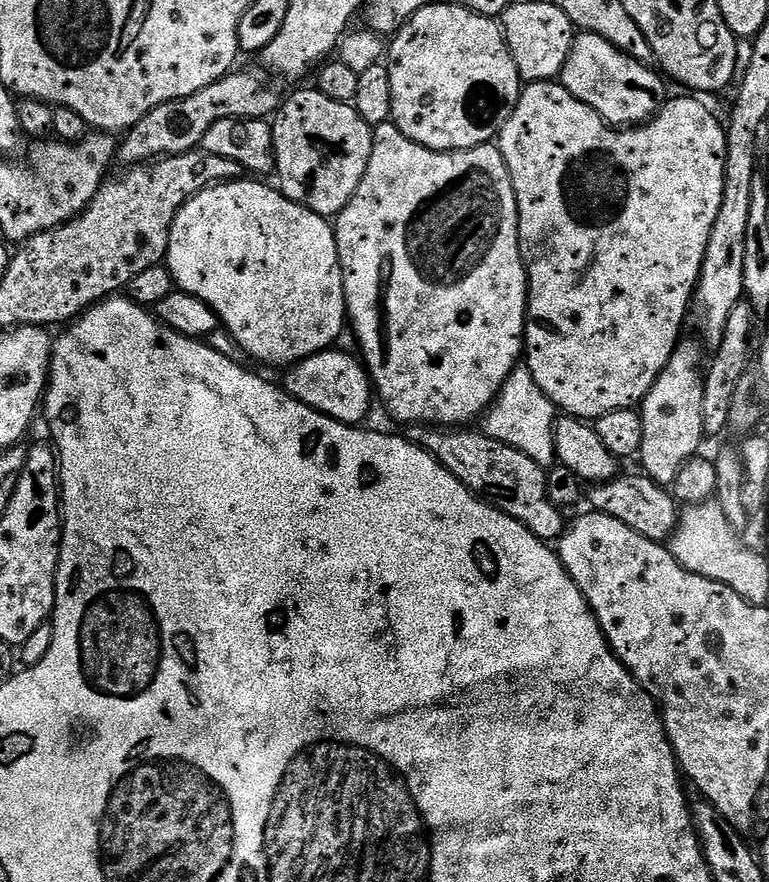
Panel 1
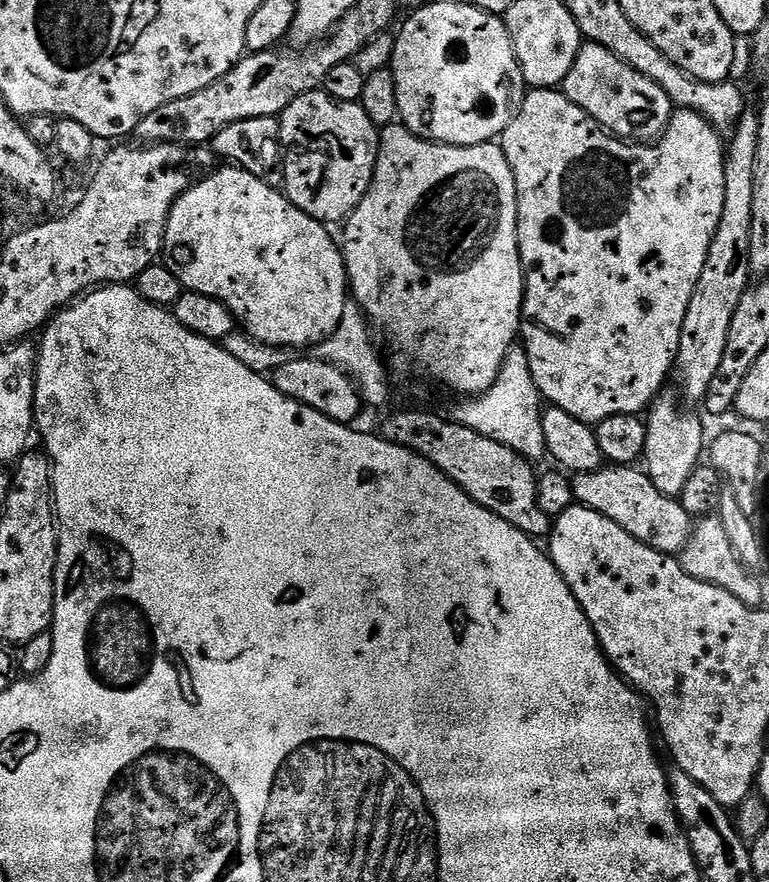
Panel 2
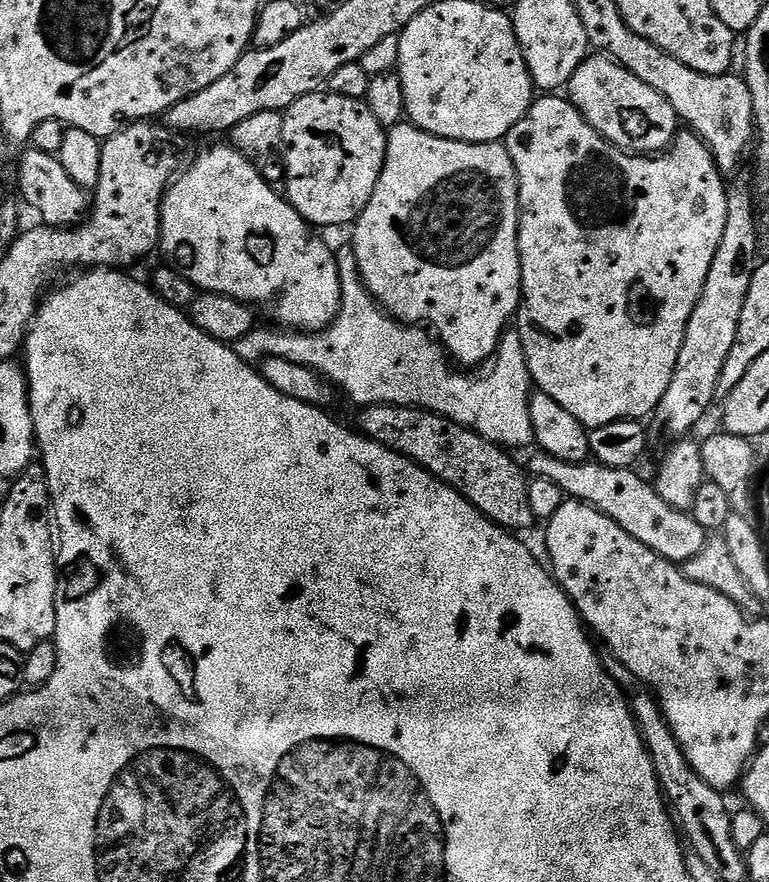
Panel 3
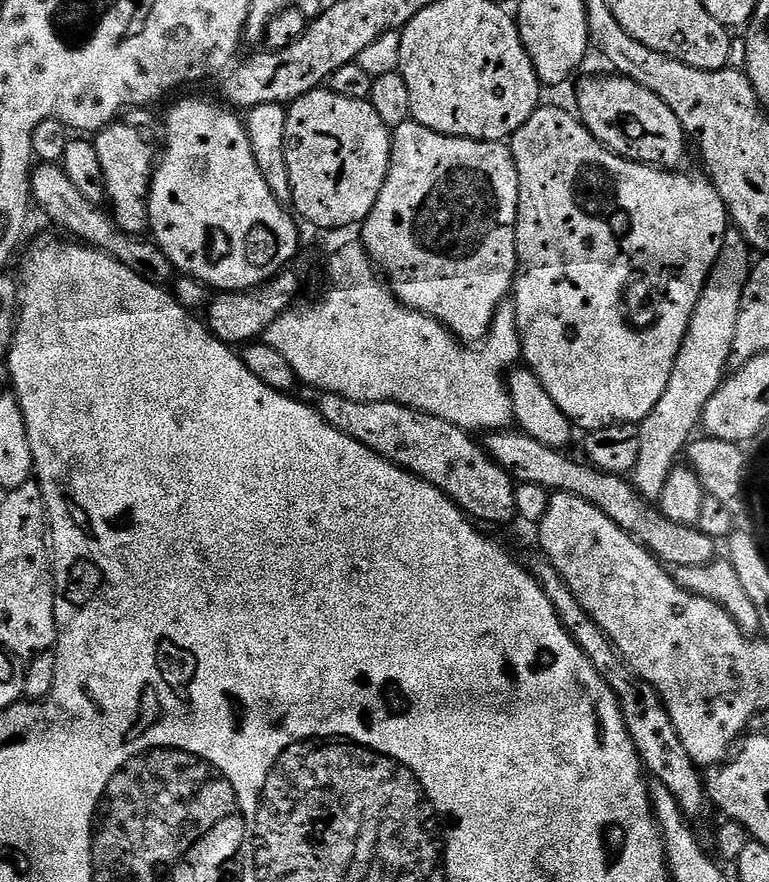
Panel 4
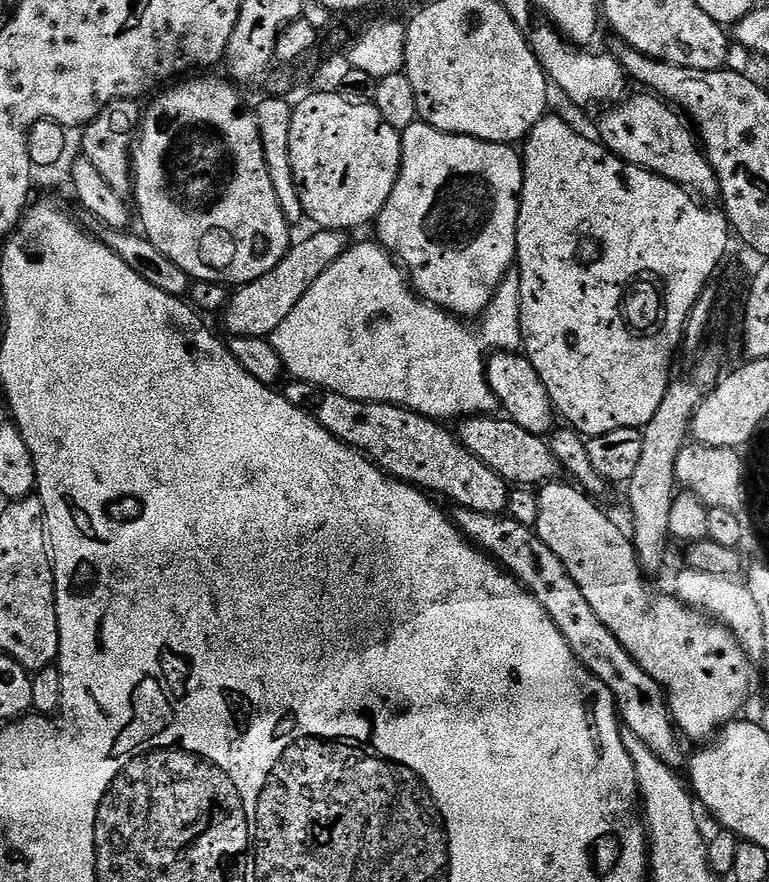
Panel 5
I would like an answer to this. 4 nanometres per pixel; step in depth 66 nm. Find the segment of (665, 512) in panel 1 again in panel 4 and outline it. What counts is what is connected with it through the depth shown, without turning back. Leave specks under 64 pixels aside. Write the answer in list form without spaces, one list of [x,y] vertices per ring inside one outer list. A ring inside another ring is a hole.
[[[519,430],[489,432],[483,437],[482,447],[488,451],[490,458],[494,458],[494,462],[498,462],[498,466],[509,472],[513,481],[542,486],[553,494],[565,492],[590,502],[595,508],[602,510],[602,514],[606,514],[610,522],[614,522],[623,532],[643,544],[665,566],[673,569],[706,566],[717,559],[717,541],[702,534],[695,526],[670,522],[670,518],[663,516],[653,501],[645,498],[635,488],[631,479],[601,472],[587,462],[579,464],[578,461],[564,456],[568,454],[561,449],[542,446],[542,442],[534,442],[534,438]]]

